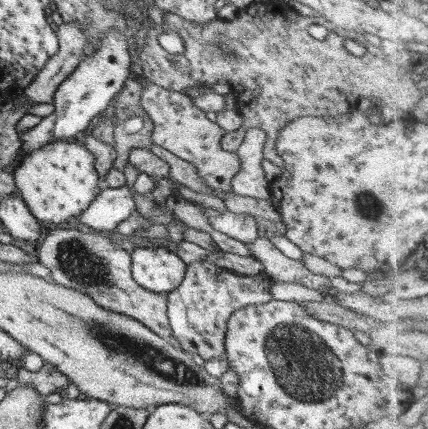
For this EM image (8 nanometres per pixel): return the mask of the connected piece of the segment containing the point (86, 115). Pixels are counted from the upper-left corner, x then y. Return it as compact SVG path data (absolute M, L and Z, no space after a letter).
M108 29L100 37L100 45L92 55L85 55L77 67L58 86L53 94L53 111L42 117L37 125L18 134L21 147L19 155L29 154L57 139L69 139L81 133L91 119L101 113L109 100L118 93L124 80L129 77L130 61L125 37L117 29Z

